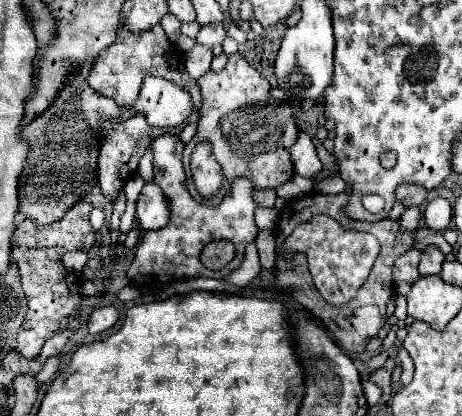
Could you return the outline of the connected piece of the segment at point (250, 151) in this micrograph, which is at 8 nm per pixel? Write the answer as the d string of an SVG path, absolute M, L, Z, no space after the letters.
M239 53L229 55L229 63L221 73L209 71L199 81L201 87L201 119L197 135L183 151L183 163L189 163L191 151L201 141L213 143L213 155L223 167L223 175L231 185L235 179L247 179L255 189L277 189L287 183L295 171L291 163L291 147L299 135L293 109L271 97L271 85L263 79Z

